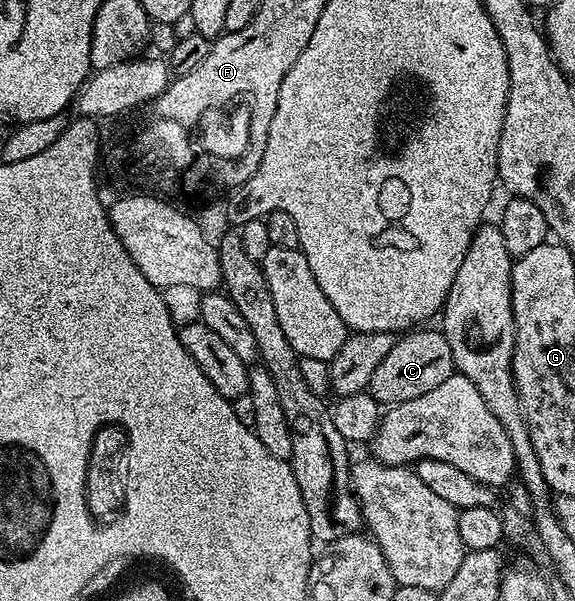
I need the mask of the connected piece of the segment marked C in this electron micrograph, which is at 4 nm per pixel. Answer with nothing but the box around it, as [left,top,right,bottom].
[368,328,454,408]

